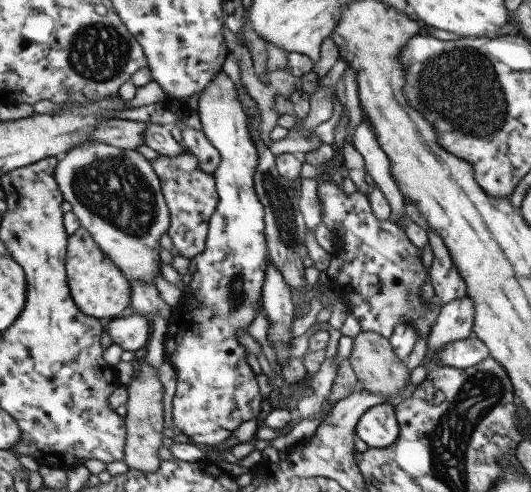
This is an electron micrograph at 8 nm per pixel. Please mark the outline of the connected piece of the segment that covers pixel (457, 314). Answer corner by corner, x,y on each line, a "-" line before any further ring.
464,296
441,305
435,324
431,327
426,341
426,351
421,366
426,372
439,367
439,350
449,344
470,337
473,327
473,301

